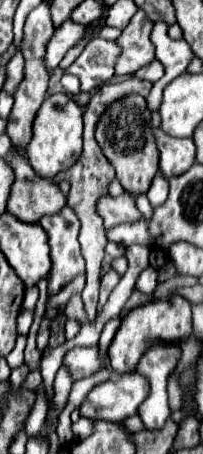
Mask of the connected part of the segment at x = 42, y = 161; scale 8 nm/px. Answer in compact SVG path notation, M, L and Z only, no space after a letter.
M67 93L49 95L43 101L33 123L33 139L27 147L29 165L37 175L47 179L69 169L81 155L81 135L83 135L83 109Z

